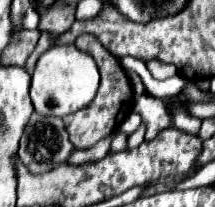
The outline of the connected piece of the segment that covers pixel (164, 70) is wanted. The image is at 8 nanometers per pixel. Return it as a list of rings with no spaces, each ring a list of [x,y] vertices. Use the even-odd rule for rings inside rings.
[[[147,60],[145,64],[155,80],[165,80],[165,78],[171,78],[177,74],[177,68],[173,64],[165,64],[161,60]]]

